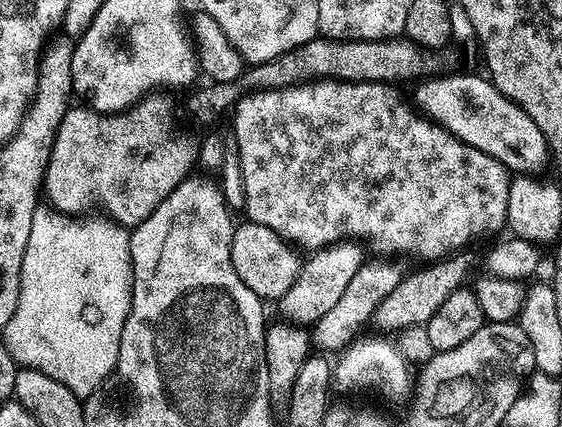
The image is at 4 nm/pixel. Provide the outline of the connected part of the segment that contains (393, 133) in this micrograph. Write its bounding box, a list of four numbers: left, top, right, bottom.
[232,80,512,262]

